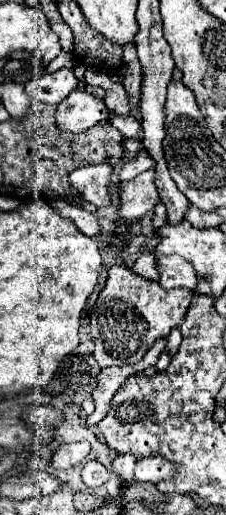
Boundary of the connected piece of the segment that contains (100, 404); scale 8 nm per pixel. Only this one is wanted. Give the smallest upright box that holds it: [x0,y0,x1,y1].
[86,339,167,425]

